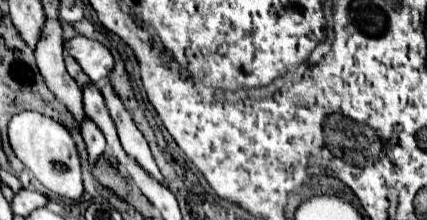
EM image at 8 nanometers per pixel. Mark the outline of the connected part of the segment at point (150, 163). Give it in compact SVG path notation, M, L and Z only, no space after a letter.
M107 79L105 85L101 87L101 93L105 97L105 103L107 103L107 109L111 113L111 119L115 121L115 127L117 127L117 133L119 133L119 139L121 139L121 145L123 149L145 169L149 171L157 181L163 183L163 175L159 173L155 161L153 161L153 155L149 151L149 145L145 141L145 137L141 135L141 131L135 127L131 115L127 113L127 109L123 107L123 101L117 97L115 89L111 87L111 81Z

